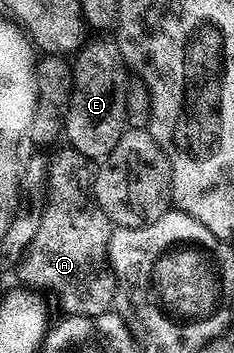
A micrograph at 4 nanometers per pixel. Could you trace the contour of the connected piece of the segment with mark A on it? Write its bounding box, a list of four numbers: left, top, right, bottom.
[16,148,118,316]

